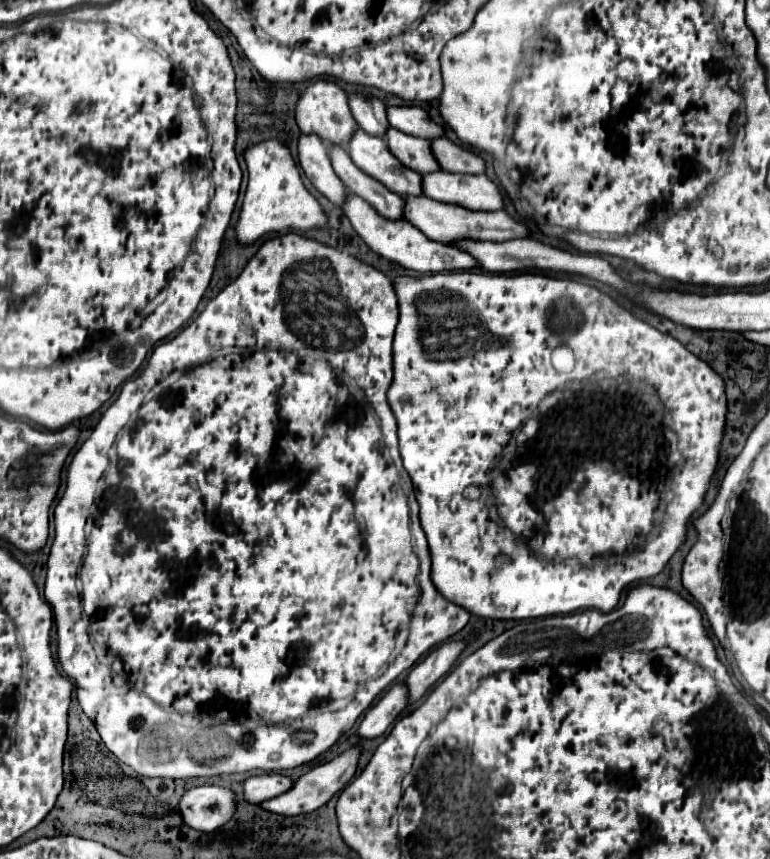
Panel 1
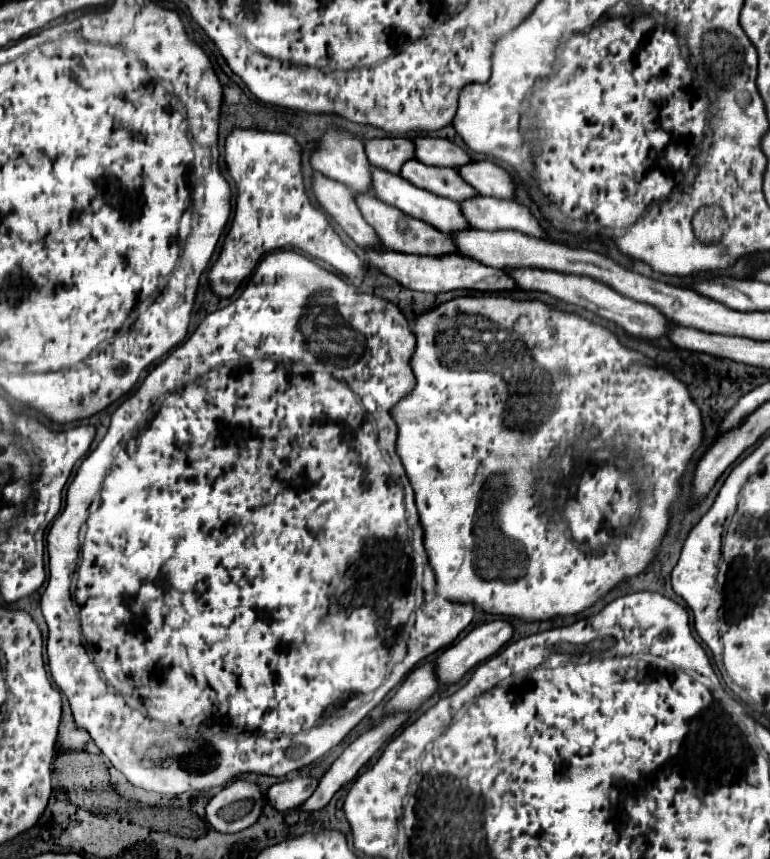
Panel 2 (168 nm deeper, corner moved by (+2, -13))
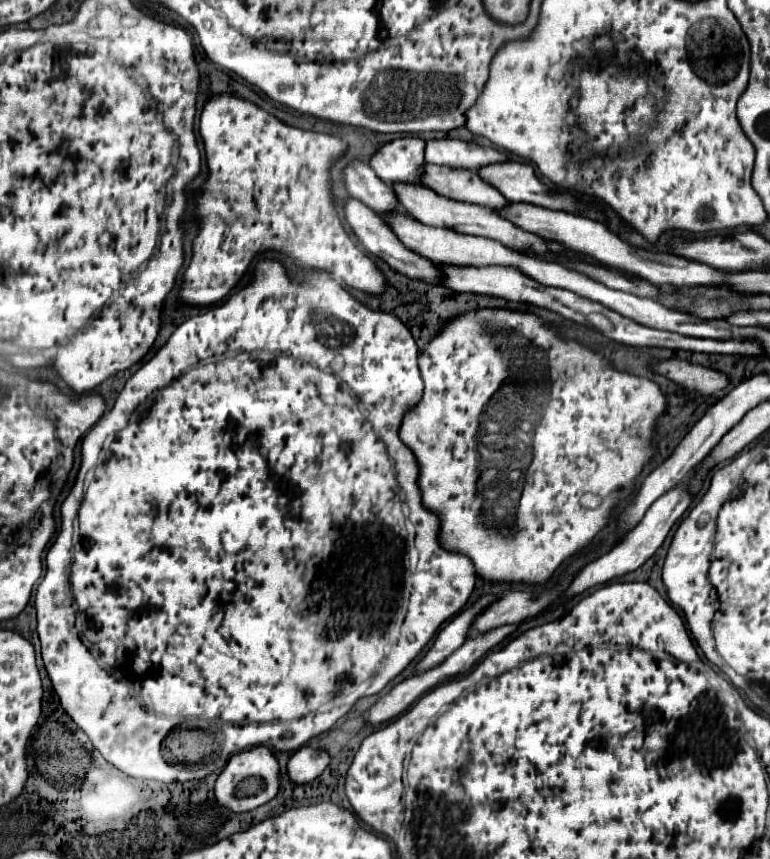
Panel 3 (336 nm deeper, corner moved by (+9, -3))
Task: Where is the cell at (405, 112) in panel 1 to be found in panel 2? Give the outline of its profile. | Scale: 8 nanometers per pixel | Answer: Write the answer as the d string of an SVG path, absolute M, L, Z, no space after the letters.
M420 136L414 140L414 144L416 144L416 160L422 164L428 164L428 166L460 168L460 166L472 162L468 152L464 152L460 146L456 146L444 138Z

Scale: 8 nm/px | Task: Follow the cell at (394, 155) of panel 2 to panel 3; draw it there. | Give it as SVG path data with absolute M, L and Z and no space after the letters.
M415 136L397 138L393 142L379 146L371 154L369 164L383 182L417 184L421 176L421 168L425 164L423 146L425 146L425 140Z

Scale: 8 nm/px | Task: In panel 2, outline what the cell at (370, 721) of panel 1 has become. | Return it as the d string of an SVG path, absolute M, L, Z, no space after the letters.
M434 660L424 662L422 666L414 668L404 684L396 690L394 698L386 704L386 712L390 710L416 710L424 704L432 694L438 690L438 678L434 672Z

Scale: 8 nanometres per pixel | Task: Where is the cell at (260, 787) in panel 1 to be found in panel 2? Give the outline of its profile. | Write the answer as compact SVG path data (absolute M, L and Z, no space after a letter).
M290 776L288 780L282 780L278 784L274 784L268 794L266 800L276 808L276 810L294 810L298 806L302 806L316 790L318 780L312 776Z

